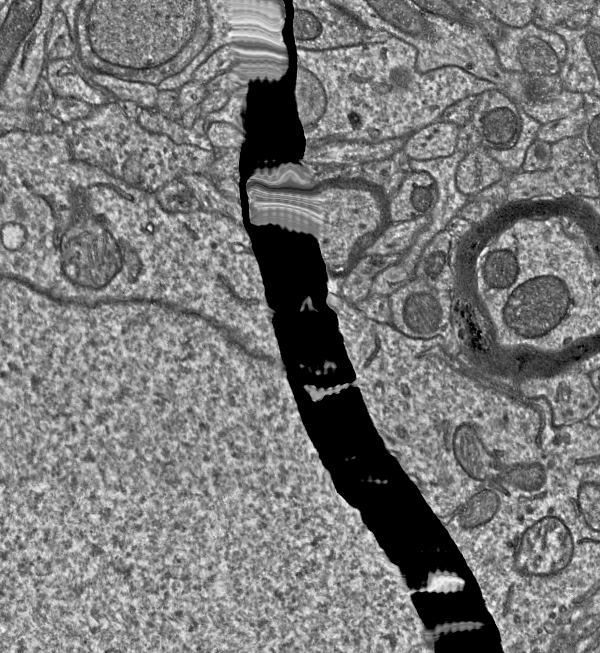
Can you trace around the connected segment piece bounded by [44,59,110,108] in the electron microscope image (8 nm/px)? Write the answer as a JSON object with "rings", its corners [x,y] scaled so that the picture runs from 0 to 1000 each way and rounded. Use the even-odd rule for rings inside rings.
{"rings":[[[120,90],[78,93],[73,115],[93,149],[130,152],[155,165],[183,155],[140,123]]]}

